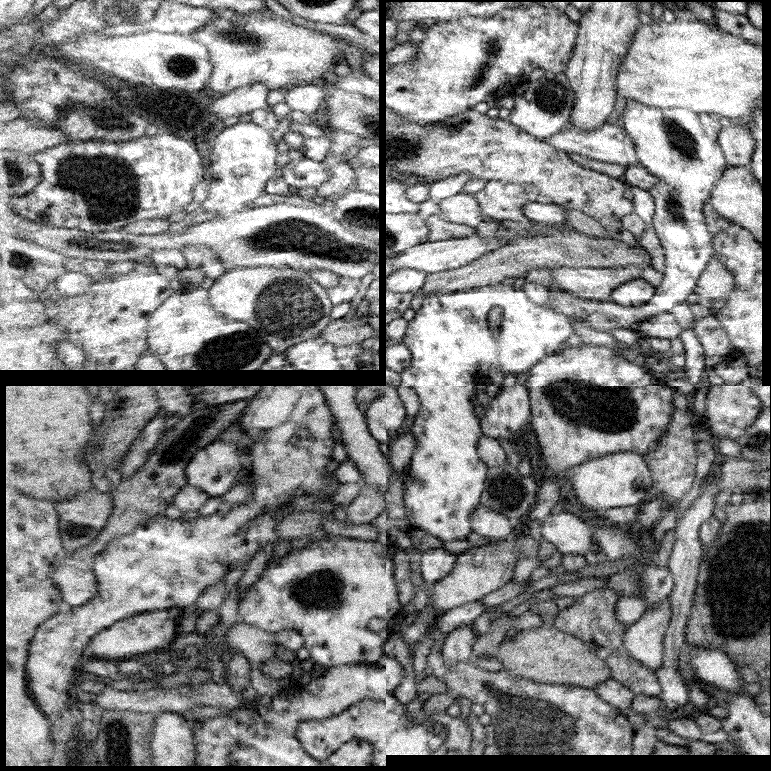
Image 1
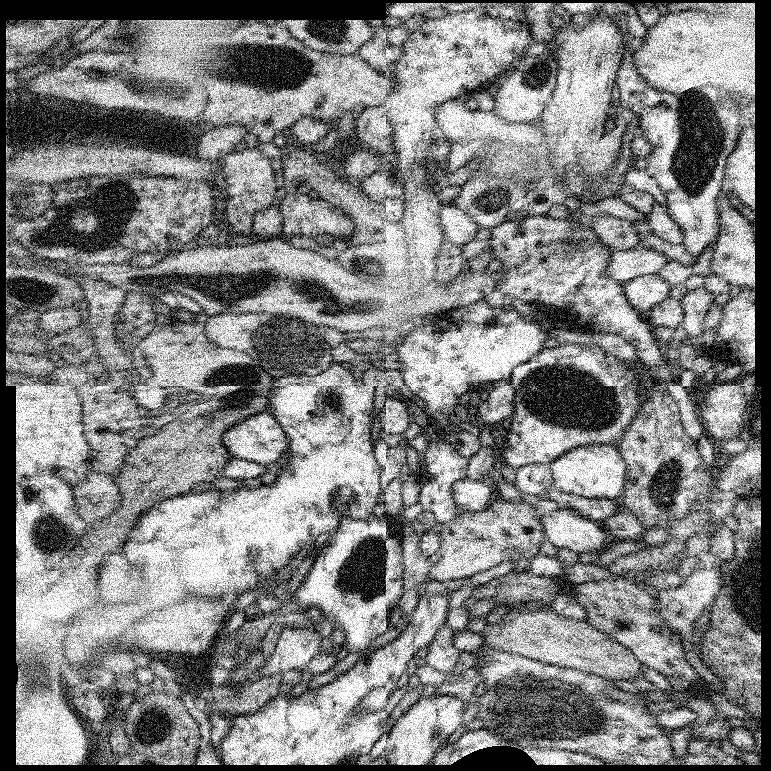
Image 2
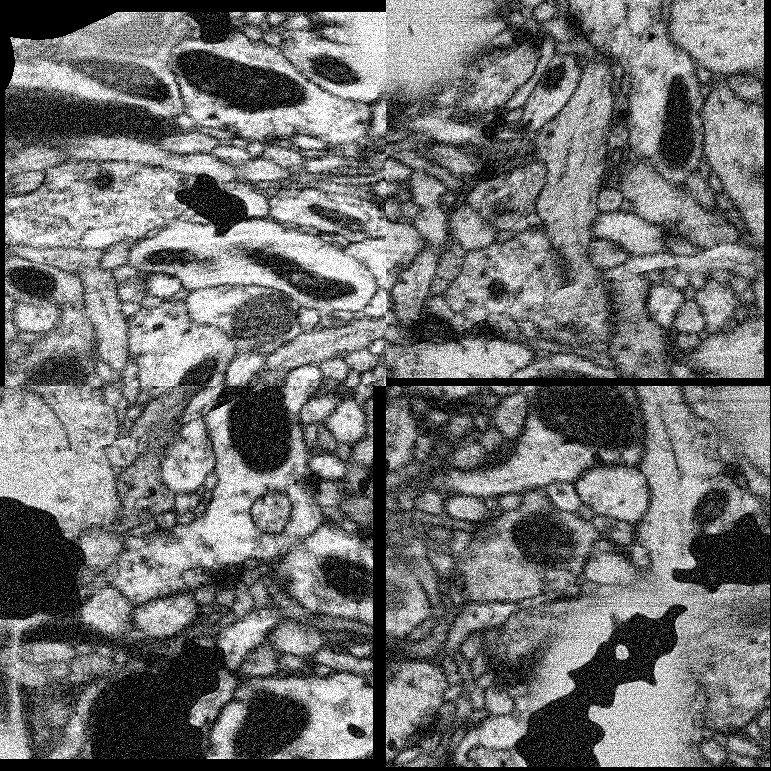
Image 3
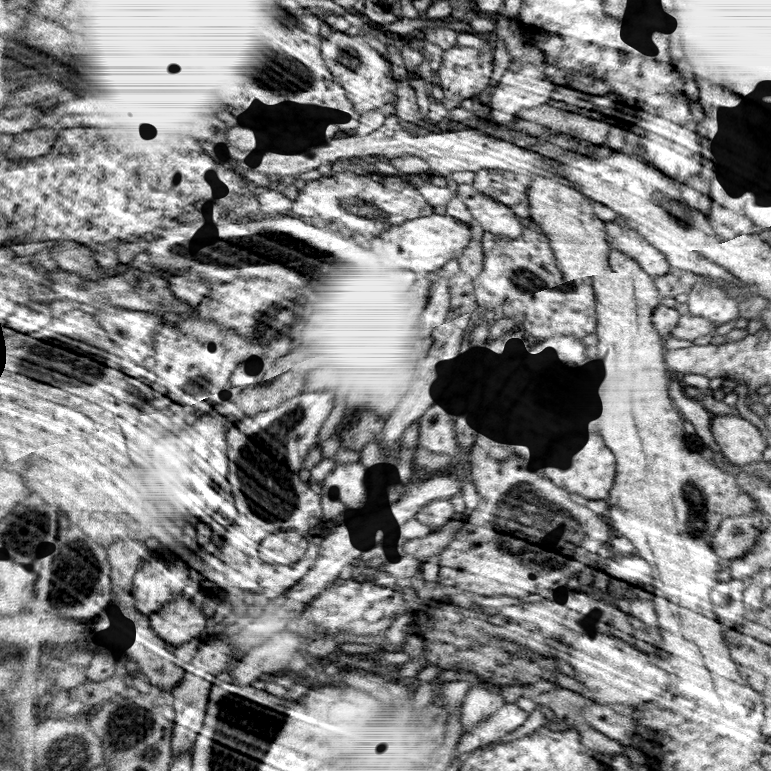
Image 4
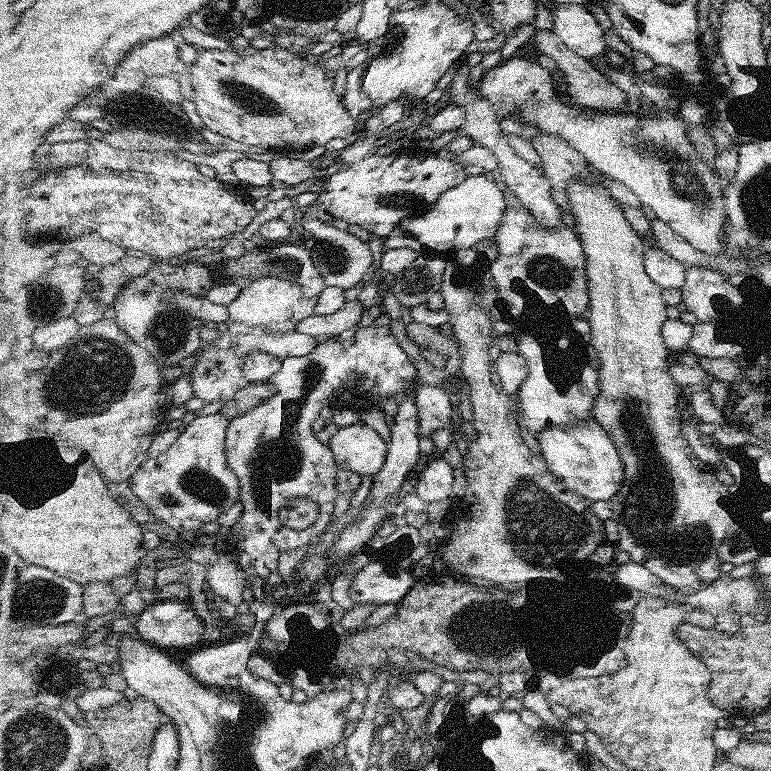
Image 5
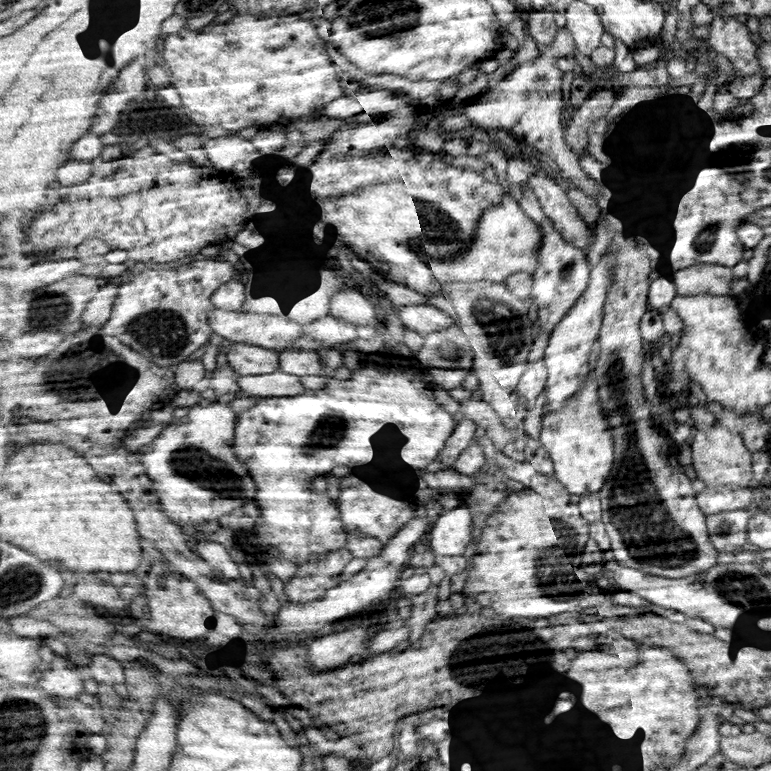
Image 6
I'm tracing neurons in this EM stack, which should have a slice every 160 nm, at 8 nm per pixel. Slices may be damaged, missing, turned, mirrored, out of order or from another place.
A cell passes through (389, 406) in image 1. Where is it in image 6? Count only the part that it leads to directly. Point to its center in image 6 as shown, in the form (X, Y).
(377, 510)

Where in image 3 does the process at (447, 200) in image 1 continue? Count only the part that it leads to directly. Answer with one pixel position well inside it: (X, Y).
(471, 232)

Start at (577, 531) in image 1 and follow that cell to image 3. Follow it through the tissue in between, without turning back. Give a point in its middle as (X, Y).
(603, 567)

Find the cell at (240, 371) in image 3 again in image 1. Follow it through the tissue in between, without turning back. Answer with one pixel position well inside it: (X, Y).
(317, 357)

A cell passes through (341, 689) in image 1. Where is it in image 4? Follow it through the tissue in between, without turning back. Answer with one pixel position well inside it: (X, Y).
(252, 751)

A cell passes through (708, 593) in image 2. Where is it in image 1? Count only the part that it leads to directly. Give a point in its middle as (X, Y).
(646, 640)

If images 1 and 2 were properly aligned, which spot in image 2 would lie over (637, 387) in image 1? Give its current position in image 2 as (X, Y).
(629, 387)

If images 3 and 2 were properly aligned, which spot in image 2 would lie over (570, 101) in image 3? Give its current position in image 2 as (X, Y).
(556, 98)

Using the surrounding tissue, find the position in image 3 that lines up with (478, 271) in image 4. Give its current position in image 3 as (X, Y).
(455, 285)

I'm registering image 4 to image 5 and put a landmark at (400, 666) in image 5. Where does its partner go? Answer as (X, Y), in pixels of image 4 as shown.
(412, 677)

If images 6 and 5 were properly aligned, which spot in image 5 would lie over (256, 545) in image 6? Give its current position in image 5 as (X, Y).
(247, 545)

